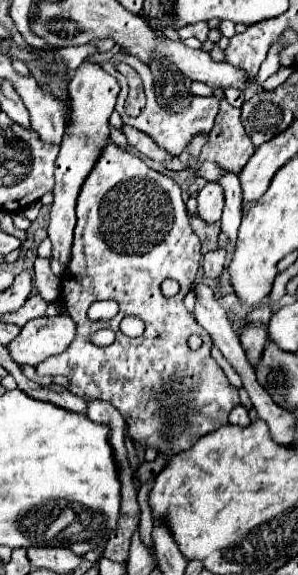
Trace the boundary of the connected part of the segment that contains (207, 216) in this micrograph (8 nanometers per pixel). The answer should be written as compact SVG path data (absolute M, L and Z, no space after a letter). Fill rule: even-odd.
M206 183L198 191L198 213L206 223L214 223L220 219L224 209L224 191L220 191L218 183Z

